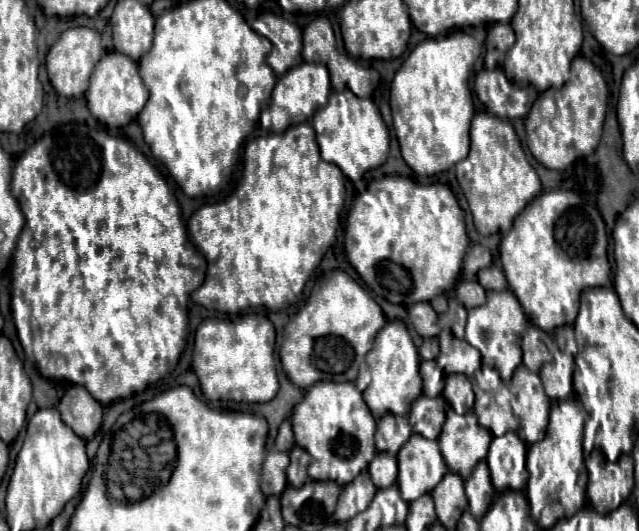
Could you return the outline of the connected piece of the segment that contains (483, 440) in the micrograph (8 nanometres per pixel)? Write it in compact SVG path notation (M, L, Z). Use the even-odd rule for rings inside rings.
M448 408L438 444L450 472L456 472L466 480L472 468L486 458L490 440L490 430L482 428L474 414L458 416Z

